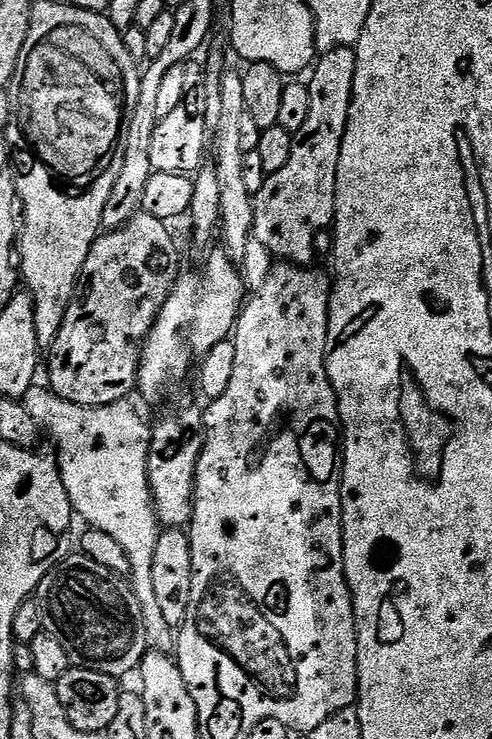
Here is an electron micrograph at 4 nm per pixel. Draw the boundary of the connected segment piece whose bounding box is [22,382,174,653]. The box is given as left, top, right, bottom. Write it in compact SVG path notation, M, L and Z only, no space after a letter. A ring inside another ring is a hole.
M40 382L32 384L30 390L26 390L22 402L26 410L30 410L36 423L47 435L49 432L56 443L54 452L58 457L60 477L72 502L73 513L79 519L81 516L88 528L97 528L110 534L110 538L114 538L114 542L118 542L118 546L126 550L131 566L130 583L142 606L149 645L161 652L171 653L174 648L174 629L162 616L162 606L158 606L158 597L154 594L154 550L158 550L162 528L158 523L156 506L152 503L152 487L148 481L148 455L152 445L150 424L140 417L140 412L132 405L131 399L110 402L106 406L78 406L74 402L66 402L51 387Z

